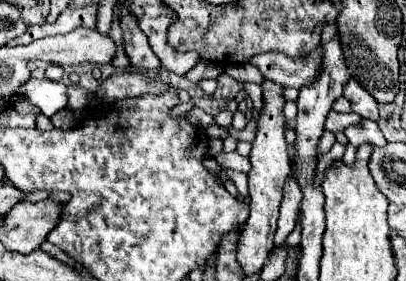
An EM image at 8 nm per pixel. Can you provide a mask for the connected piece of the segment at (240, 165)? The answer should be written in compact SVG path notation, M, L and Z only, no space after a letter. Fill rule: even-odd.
M237 151L217 155L215 159L217 159L217 163L219 163L223 169L233 169L233 171L241 171L241 173L251 171L251 163L249 163L249 159L247 159L247 157L241 157Z

